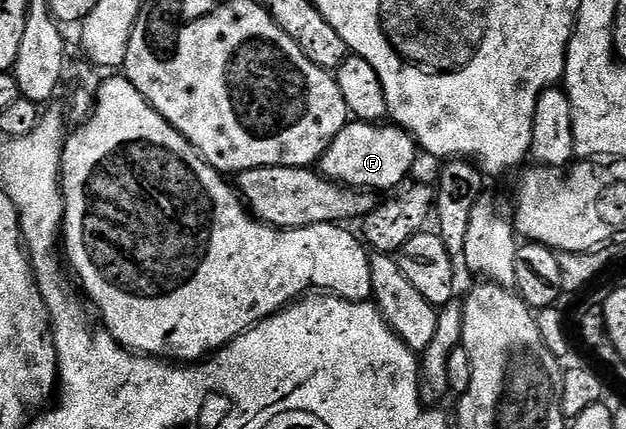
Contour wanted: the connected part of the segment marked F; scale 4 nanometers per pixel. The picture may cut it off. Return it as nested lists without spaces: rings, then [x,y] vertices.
[[[351,120],[341,132],[337,132],[333,144],[329,144],[317,166],[323,177],[341,186],[364,192],[394,191],[408,181],[407,173],[415,166],[415,154],[415,139],[400,126]]]

